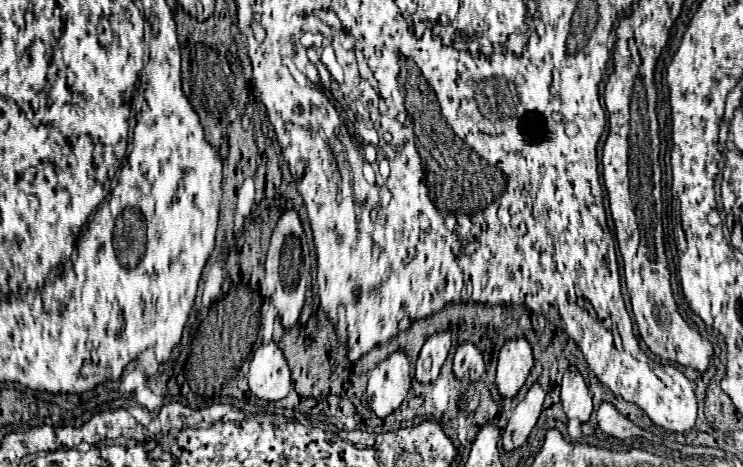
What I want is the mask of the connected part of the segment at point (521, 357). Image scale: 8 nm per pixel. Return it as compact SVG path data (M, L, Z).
M525 337L509 339L499 351L497 365L497 389L503 397L513 399L523 387L533 367L533 351Z

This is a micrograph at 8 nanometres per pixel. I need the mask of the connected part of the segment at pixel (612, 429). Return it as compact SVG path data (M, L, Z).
M601 403L601 407L597 409L597 421L599 421L599 427L601 427L603 433L621 440L640 436L651 441L651 435L654 435L651 432L635 427L611 403Z

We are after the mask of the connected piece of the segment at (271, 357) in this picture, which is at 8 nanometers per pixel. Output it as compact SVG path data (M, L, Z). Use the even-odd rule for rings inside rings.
M275 343L261 345L249 365L249 389L255 397L279 401L291 391L291 371Z

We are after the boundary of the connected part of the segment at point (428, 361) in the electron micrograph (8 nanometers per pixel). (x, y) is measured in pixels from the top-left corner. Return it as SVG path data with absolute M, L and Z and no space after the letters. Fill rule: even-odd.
M449 331L431 335L419 353L419 359L415 365L415 379L419 383L435 381L447 359L449 349L451 349L451 333Z

